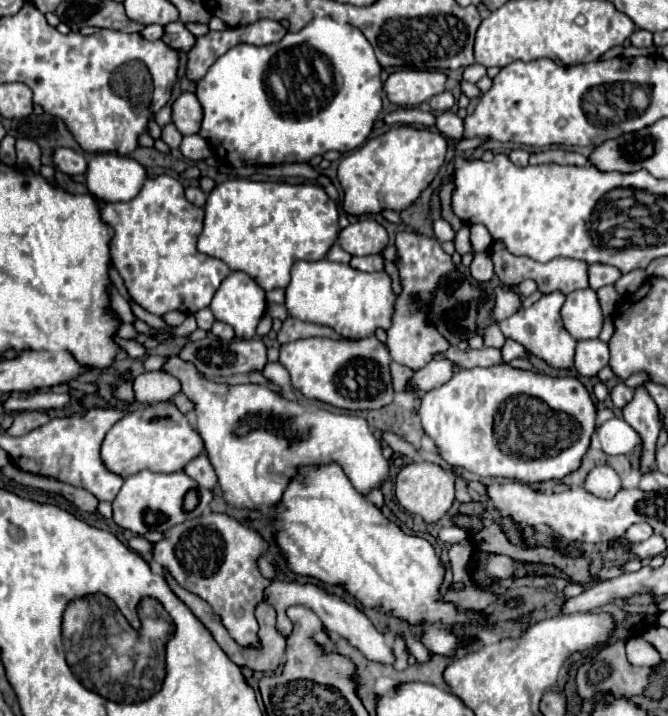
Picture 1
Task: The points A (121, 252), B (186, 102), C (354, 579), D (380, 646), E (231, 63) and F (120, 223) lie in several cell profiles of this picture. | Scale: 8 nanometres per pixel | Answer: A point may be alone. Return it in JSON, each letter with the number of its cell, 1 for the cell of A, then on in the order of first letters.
{"A":1,"B":2,"C":3,"D":4,"E":5,"F":1}

